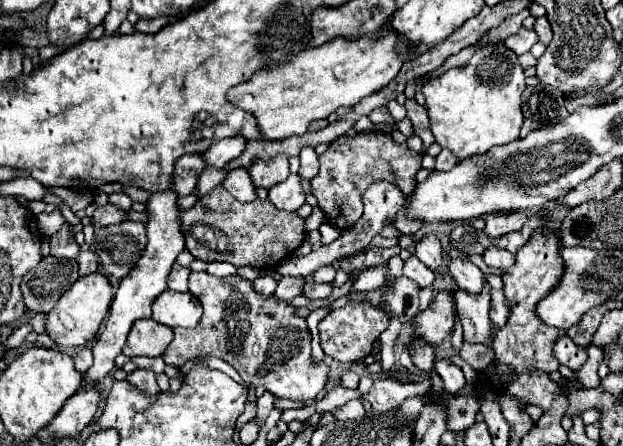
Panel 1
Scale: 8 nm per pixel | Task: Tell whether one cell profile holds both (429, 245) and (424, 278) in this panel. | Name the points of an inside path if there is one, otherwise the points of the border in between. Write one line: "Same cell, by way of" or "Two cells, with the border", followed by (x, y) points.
Two cells, with the border (414, 255), (420, 262), (423, 262), (428, 268), (436, 272)

